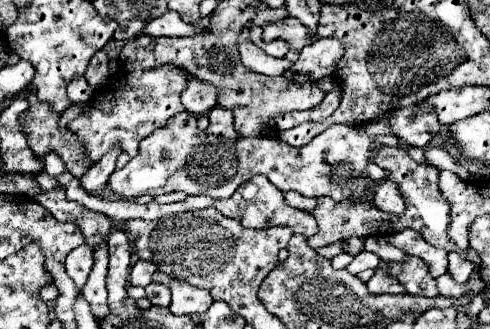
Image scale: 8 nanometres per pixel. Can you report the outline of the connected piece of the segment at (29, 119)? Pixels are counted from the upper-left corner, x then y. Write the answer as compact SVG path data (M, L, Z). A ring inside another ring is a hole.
M29 100L29 104L33 110L19 114L19 126L27 136L27 146L37 158L43 158L49 150L55 150L75 178L83 176L91 162L83 156L83 152L79 152L75 136L69 130L57 128L59 116L51 116L51 112L47 112L47 104L39 104L39 100Z

